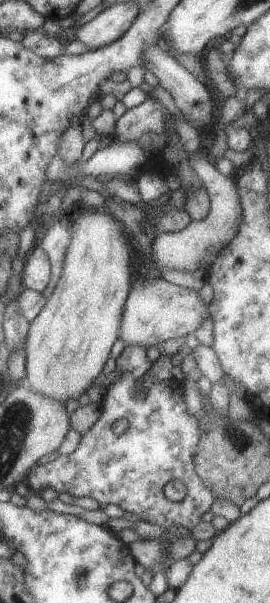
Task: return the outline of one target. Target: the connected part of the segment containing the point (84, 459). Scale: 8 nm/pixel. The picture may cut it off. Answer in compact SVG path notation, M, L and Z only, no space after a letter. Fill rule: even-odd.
M124 346L115 359L116 377L105 389L105 396L100 402L101 413L98 420L81 434L79 443L73 453L61 455L46 464L36 465L28 476L27 486L31 492L39 494L46 488L56 492L68 492L74 498L90 497L99 505L115 504L125 513L136 514L150 524L160 528L168 526L183 526L191 530L201 516L209 512L211 502L215 496L208 485L200 480L193 467L193 458L197 451L201 432L199 431L198 414L188 414L184 405L183 382L172 378L167 381L154 381L151 385L143 385L140 391L135 390L136 381L139 381L150 368L151 362L146 357L146 347ZM119 418L128 421L128 427L122 434L116 436L110 425ZM178 479L185 485L187 493L181 501L168 500L162 493L162 487L169 480Z

